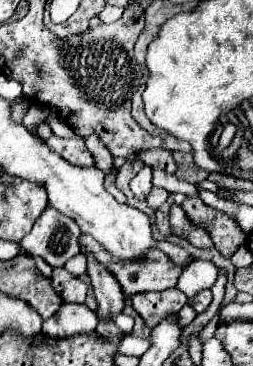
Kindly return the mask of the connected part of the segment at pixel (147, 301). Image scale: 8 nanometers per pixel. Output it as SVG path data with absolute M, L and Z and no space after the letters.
M167 289L161 293L143 293L131 297L133 309L143 317L147 327L155 327L165 319L167 315L175 315L185 303L187 297L179 289Z

